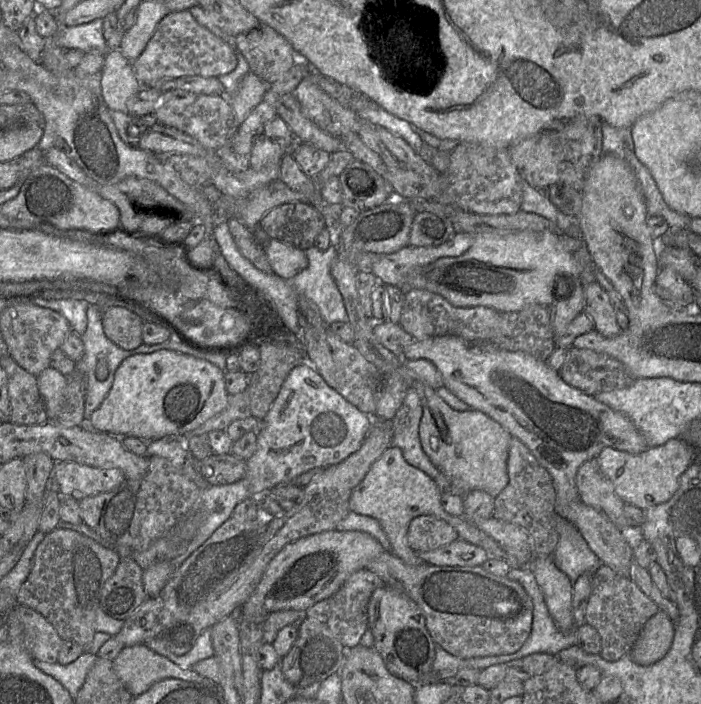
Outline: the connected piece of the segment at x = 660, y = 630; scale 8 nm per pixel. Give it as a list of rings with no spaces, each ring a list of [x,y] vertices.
[[[658,610],[643,626],[630,651],[632,660],[650,666],[661,660],[671,648],[675,621],[663,610]]]

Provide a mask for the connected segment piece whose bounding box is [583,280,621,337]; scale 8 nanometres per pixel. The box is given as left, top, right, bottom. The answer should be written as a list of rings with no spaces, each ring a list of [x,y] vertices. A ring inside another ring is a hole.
[[[596,280],[585,288],[583,311],[592,319],[594,329],[603,336],[614,337],[621,331],[611,300]]]

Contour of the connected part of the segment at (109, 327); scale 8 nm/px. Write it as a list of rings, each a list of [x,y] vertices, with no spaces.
[[[110,306],[104,309],[104,332],[114,344],[124,350],[133,350],[143,343],[142,325],[142,317],[128,308]]]

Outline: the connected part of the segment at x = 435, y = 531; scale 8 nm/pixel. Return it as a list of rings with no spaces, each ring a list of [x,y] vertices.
[[[432,515],[412,519],[407,532],[408,543],[416,553],[437,549],[458,538],[458,532],[451,524]]]

